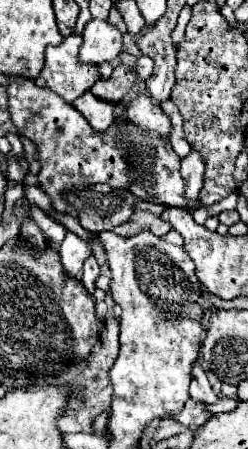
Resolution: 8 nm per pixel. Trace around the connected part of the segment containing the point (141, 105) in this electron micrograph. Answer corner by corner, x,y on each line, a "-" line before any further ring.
136,95
126,105
128,119
140,127
146,127
150,131
156,131
162,135
164,141
168,141
170,135
170,119
164,115
160,105
156,105
148,95

